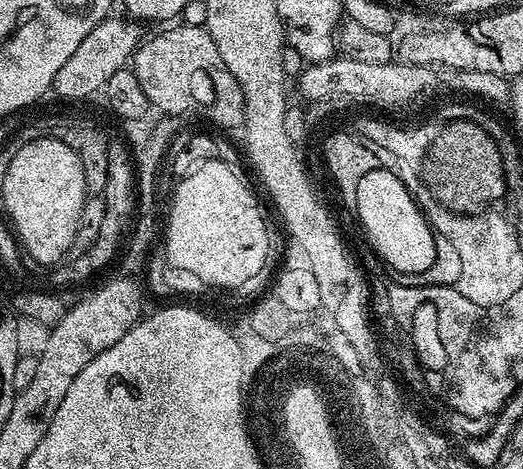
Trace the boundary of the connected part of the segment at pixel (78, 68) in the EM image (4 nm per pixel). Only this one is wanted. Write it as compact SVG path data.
M130 18L114 19L101 20L84 37L84 42L80 42L72 58L68 58L64 66L60 66L54 79L53 95L58 95L62 100L86 100L89 96L96 95L97 92L99 95L105 89L108 78L116 74L116 70L127 67L128 61L138 51L138 46L144 39L143 25Z

